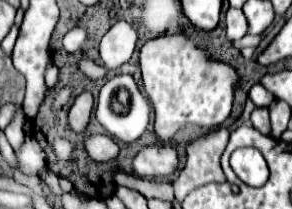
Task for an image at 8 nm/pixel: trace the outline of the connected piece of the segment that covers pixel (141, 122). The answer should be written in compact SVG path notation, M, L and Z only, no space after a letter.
M109 80L101 88L99 100L97 100L95 118L99 120L99 124L111 136L117 136L117 140L135 142L147 130L149 116L151 116L151 104L139 92L139 88L135 84L135 92L129 92L129 112L127 114L117 114L117 112L113 112L111 102L113 102L113 96L119 90L121 90L121 86L119 86L117 80Z

